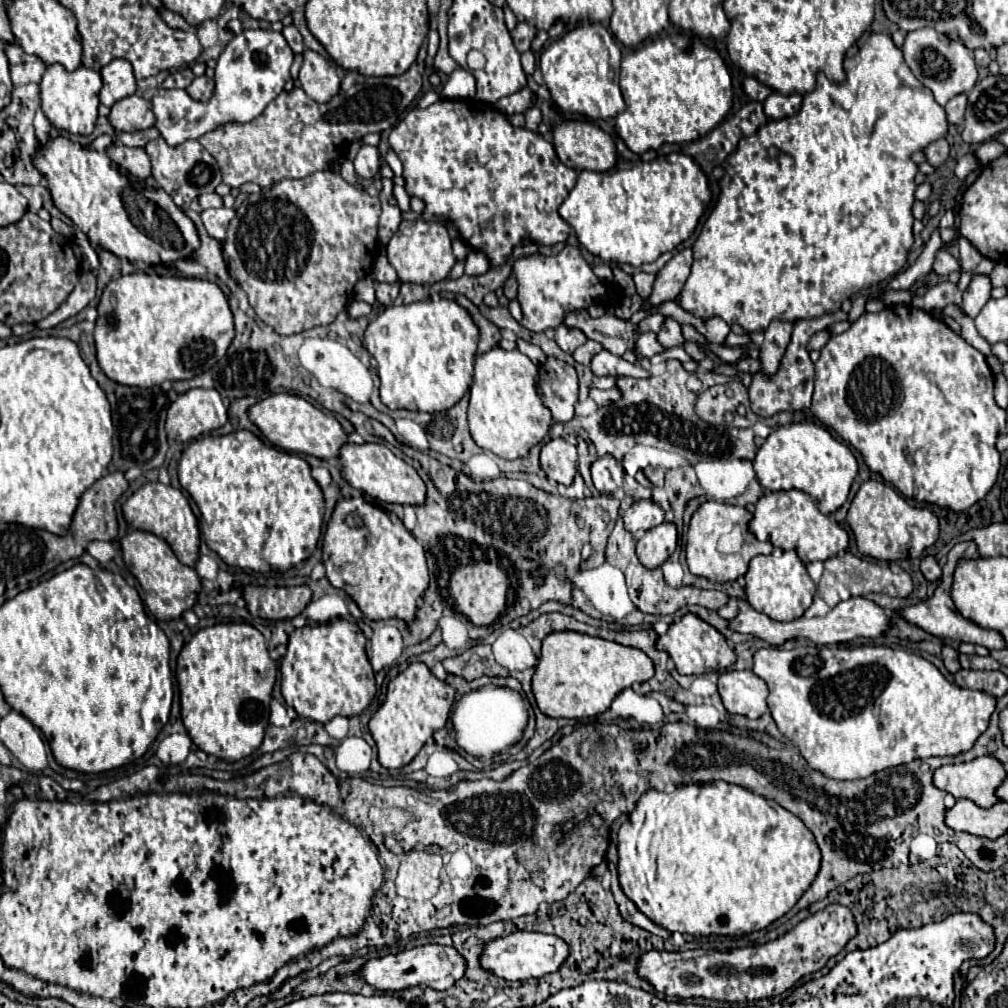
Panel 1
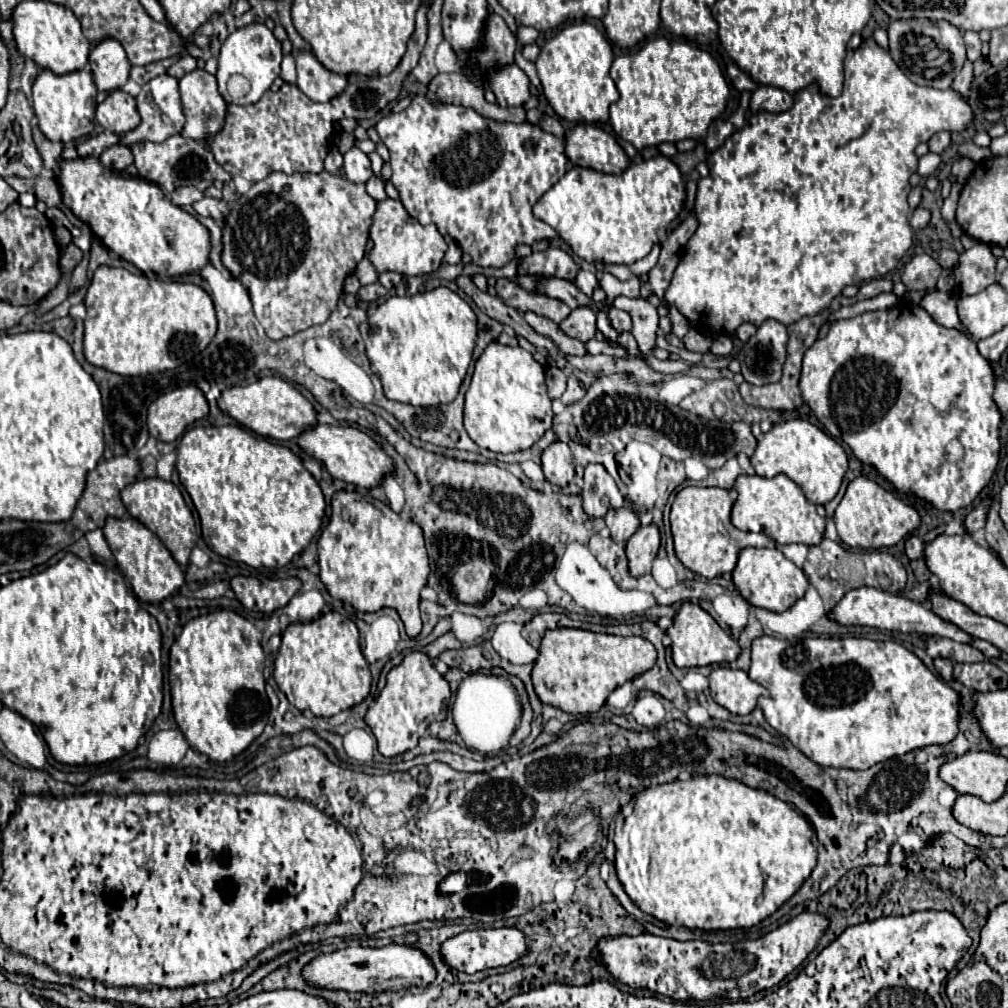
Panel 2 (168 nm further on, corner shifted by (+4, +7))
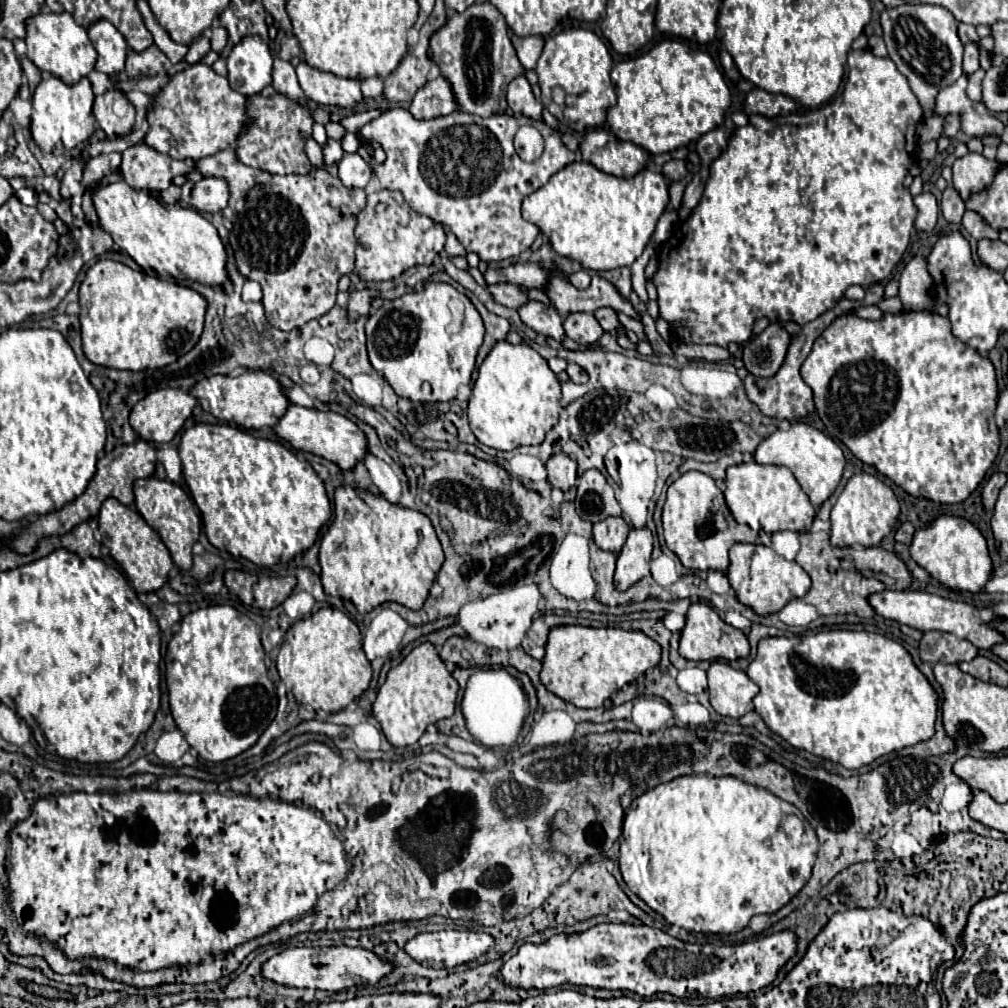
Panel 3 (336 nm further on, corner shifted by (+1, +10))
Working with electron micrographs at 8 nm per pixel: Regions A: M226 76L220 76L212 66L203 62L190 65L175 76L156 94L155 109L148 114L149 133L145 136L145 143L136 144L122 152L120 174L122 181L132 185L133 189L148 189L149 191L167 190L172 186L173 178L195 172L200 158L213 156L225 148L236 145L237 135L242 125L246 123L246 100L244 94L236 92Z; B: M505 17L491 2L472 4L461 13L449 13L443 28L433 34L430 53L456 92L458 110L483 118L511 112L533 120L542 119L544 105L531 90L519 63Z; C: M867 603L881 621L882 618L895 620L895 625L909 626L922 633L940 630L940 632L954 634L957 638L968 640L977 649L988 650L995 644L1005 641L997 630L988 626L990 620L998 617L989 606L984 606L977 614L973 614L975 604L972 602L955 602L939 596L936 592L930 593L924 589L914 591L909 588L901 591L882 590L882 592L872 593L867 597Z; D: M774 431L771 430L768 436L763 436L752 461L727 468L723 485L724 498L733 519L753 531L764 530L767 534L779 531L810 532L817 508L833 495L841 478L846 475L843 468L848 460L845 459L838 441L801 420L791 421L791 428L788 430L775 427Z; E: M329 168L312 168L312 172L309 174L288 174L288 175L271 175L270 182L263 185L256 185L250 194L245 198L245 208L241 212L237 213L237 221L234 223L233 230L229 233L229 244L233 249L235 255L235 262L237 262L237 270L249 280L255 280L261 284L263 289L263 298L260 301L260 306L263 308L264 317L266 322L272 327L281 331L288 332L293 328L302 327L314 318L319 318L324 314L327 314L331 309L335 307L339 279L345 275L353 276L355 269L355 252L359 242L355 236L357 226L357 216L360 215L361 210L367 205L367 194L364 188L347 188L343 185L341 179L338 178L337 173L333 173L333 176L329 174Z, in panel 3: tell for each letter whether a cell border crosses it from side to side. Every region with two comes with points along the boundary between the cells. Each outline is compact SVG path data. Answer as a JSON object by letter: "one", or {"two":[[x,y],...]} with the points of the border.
{"A":{"two":[[145,143],[178,159],[187,157],[197,159]]},"B":{"two":[[524,73],[515,76],[505,88],[505,101],[508,109]]},"C":"one","D":{"two":[[752,460],[758,463],[776,464],[786,467],[792,473],[808,500],[816,508]]},"E":"one"}

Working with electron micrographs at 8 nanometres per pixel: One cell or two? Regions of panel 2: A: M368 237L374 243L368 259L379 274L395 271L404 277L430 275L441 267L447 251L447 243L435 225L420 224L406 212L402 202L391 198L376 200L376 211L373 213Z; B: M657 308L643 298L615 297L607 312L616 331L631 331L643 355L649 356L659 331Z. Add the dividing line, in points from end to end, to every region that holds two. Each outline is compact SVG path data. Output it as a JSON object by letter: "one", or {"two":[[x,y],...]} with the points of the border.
{"A":"one","B":{"two":[[610,306],[620,308],[629,316],[631,330]]}}

